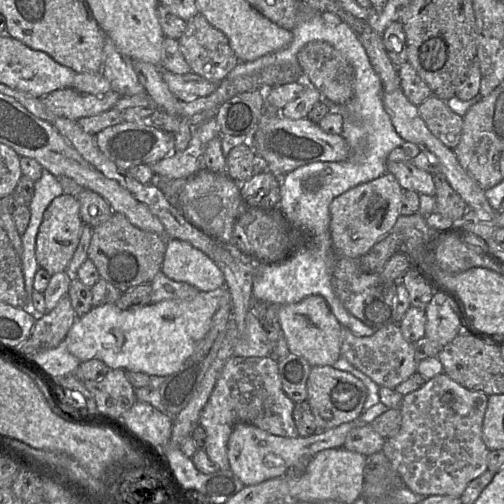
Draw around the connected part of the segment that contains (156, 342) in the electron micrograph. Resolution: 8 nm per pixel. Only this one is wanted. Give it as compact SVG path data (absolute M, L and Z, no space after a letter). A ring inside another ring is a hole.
M219 288L207 292L199 291L192 299L164 300L154 304L149 303L137 309L122 310L116 303L92 307L84 316L76 318L64 341L68 351L80 362L98 359L110 369L143 372L149 376L166 377L179 369L208 333L220 297L224 295L226 295L226 288Z

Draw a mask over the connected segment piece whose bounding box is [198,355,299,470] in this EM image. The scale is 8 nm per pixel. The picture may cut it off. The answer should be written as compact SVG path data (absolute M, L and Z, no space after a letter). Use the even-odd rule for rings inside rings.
M233 355L224 364L212 393L201 411L198 424L206 432L204 451L220 470L229 470L228 441L238 422L252 424L266 432L285 438L299 436L294 419L293 402L283 391L278 361L268 357Z

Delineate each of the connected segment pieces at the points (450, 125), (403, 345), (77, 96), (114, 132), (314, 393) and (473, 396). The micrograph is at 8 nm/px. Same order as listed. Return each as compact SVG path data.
M431 95L417 108L427 128L445 146L454 149L459 144L463 117L453 112L446 101Z
M397 323L381 327L368 337L357 336L349 328L342 326L341 355L380 387L395 389L400 383L417 372L414 344L404 338Z
M67 88L53 91L41 100L54 115L77 121L113 109L120 98L114 92L94 96Z
M122 122L104 129L95 135L95 140L100 151L123 170L140 164L153 164L171 155L175 150L173 134L131 122Z
M313 366L307 381L307 392L307 401L315 417L318 431L357 421L363 413L367 399L366 386L358 378L333 366Z
M444 372L427 380L419 389L403 396L399 410L402 416L398 433L385 440L382 452L401 476L405 487L422 496L460 497L467 485L488 470L490 450L482 434L488 395L461 386Z

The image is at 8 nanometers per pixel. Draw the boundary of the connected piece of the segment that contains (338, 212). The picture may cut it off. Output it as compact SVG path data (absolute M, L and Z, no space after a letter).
M390 173L359 184L336 197L330 204L330 235L337 256L359 259L389 234L400 216L403 188Z

